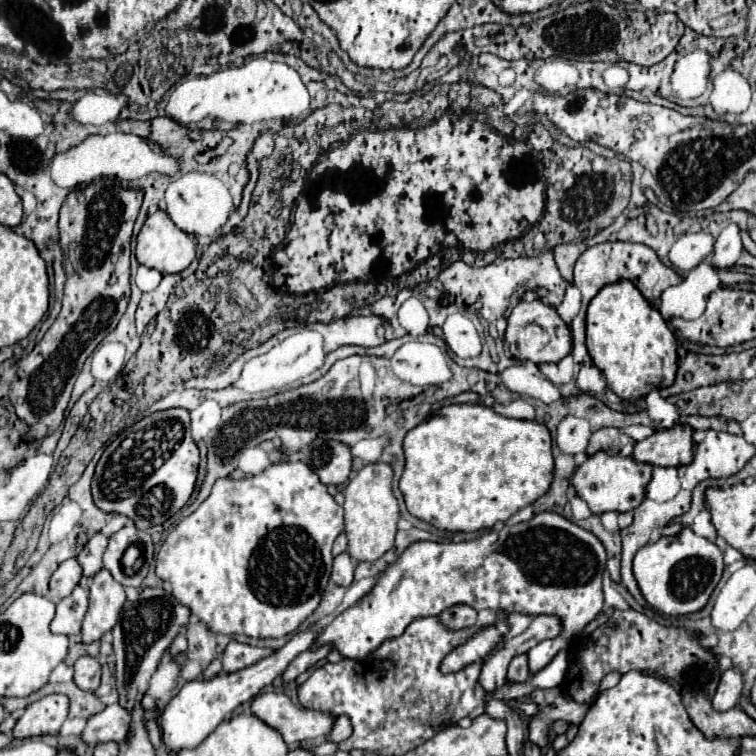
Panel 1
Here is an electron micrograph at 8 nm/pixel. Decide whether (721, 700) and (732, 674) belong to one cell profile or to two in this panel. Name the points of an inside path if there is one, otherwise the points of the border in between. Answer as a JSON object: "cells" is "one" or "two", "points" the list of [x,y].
{"cells":"one","points":[[730,689]]}

